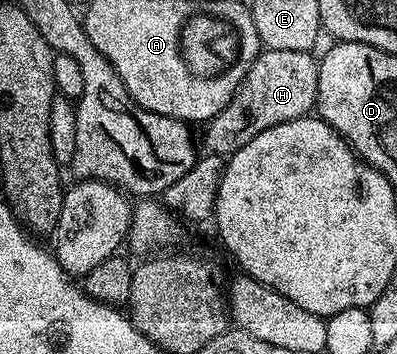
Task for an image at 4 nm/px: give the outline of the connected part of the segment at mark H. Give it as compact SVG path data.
M260 49L229 104L206 123L203 142L201 138L202 149L208 154L230 156L245 148L253 136L261 136L265 128L277 128L277 124L308 117L316 109L318 79L319 63L312 51Z

